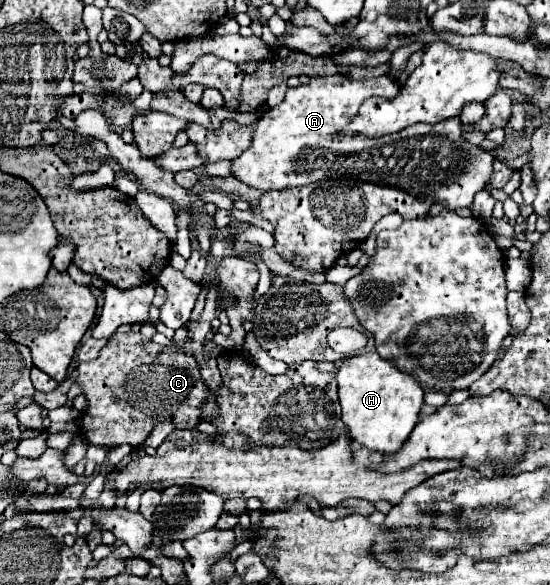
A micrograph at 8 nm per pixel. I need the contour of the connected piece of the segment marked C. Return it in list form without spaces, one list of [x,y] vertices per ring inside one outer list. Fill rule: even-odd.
[[[116,333],[100,357],[76,367],[76,383],[84,387],[88,409],[82,413],[82,433],[88,443],[102,447],[132,445],[140,447],[152,429],[162,421],[174,421],[174,429],[194,429],[202,421],[202,405],[206,403],[210,389],[200,377],[200,367],[194,353],[174,349],[172,345],[158,345],[152,339],[142,339],[140,333]]]

